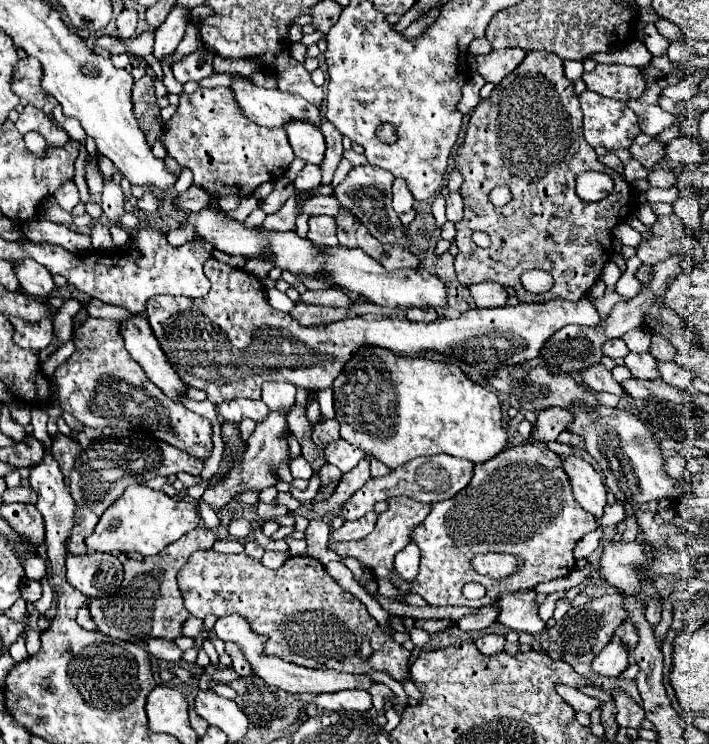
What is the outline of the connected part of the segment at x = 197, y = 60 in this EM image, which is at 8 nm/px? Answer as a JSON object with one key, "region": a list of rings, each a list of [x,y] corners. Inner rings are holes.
{"region":[[[200,46],[196,52],[186,56],[184,60],[172,64],[174,78],[180,84],[184,84],[188,80],[200,82],[202,78],[208,78],[212,74],[212,58],[214,58],[214,52],[210,52],[210,48],[206,48],[206,46]]]}

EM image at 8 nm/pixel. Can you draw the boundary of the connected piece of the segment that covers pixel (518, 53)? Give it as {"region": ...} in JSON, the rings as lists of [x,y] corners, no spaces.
{"region":[[[506,48],[506,50],[492,50],[488,54],[478,54],[478,72],[492,84],[498,84],[508,72],[512,72],[526,56],[522,48]]]}

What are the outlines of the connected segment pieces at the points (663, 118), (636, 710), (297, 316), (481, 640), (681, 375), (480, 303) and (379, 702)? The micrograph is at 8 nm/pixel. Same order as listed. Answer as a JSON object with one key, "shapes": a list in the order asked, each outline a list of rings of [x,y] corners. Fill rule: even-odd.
{"shapes":[[[[650,80],[646,94],[642,94],[638,100],[630,100],[628,102],[628,106],[632,110],[636,110],[638,116],[640,116],[640,130],[644,134],[648,134],[648,136],[650,134],[656,136],[656,134],[660,134],[662,130],[670,128],[676,122],[674,114],[670,114],[670,112],[666,112],[666,110],[660,108],[660,104],[658,104],[658,92],[660,92],[658,82]]],[[[620,688],[612,690],[612,698],[616,704],[616,722],[620,728],[640,728],[640,722],[644,718],[644,710]]],[[[300,300],[300,302],[296,302],[290,316],[296,322],[300,322],[302,326],[314,326],[314,324],[328,324],[328,322],[344,320],[346,310],[344,308],[330,308],[330,306],[312,306],[312,304],[304,304]]],[[[484,632],[484,634],[480,634],[480,636],[476,638],[478,650],[480,650],[482,654],[488,654],[488,656],[502,652],[504,644],[506,644],[506,638],[504,638],[502,634],[498,634],[498,632]]],[[[658,362],[658,372],[666,384],[676,386],[680,390],[686,390],[692,382],[690,372],[686,372],[680,364],[674,364],[674,362]]],[[[494,282],[472,284],[470,294],[478,308],[500,308],[500,306],[506,306],[506,302],[508,302],[508,294],[506,294],[504,286],[494,284]]],[[[373,684],[369,689],[372,695],[372,703],[376,710],[381,710],[384,704],[394,695],[394,693],[384,684]]]]}

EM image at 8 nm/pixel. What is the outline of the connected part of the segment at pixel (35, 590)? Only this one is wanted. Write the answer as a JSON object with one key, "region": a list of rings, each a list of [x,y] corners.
{"region":[[[27,579],[27,583],[21,589],[21,597],[26,602],[35,602],[42,596],[42,587],[38,582]]]}

